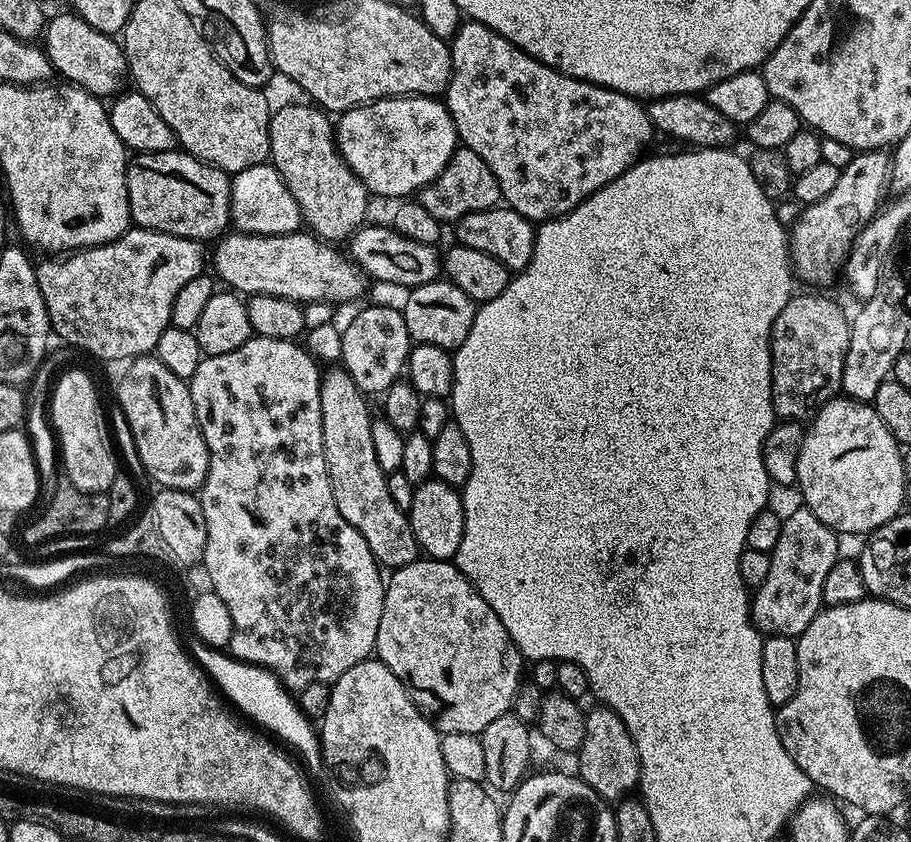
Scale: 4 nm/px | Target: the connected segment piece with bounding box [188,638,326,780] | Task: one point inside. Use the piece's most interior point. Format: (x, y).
(256, 691)

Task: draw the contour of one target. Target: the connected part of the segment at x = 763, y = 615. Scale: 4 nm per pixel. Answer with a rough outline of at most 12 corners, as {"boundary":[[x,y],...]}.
{"boundary":[[806,507],[783,517],[750,620],[799,638],[824,604],[837,533]]}

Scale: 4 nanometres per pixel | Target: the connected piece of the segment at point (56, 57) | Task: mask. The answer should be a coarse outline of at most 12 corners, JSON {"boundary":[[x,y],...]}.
{"boundary":[[71,10],[42,44],[67,83],[112,98],[128,63],[119,39]]}

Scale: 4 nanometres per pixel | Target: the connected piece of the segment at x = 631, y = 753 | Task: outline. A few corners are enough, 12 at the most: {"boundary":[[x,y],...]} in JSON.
{"boundary":[[618,713],[585,715],[578,775],[603,800],[640,782],[640,759]]}

